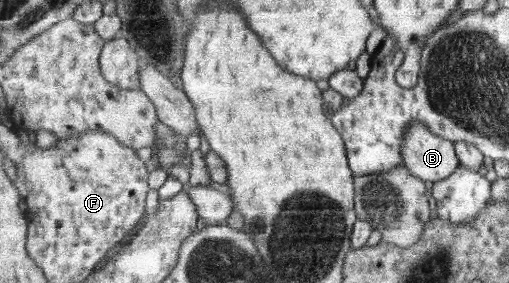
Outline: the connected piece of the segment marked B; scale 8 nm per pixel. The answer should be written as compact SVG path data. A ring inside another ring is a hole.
M415 123L403 137L403 163L420 179L433 185L450 177L460 166L455 143Z

